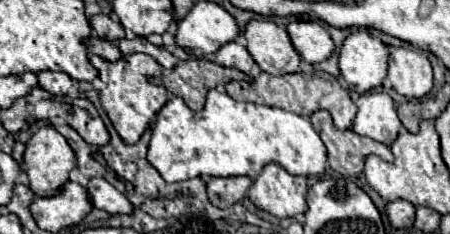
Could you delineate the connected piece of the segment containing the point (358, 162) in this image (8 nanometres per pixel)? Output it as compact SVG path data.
M317 110L311 114L311 124L321 136L325 148L327 148L327 162L329 166L343 174L343 176L357 176L363 172L363 162L369 154L377 154L385 162L393 162L393 154L389 146L359 136L353 130L337 130L333 126L331 114L327 110Z

